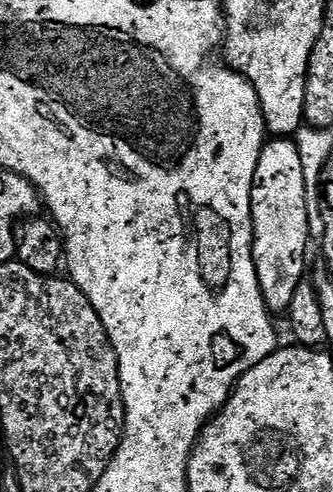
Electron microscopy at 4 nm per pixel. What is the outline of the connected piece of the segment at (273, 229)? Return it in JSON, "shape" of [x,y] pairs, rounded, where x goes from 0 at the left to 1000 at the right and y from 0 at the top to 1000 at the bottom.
{"shape":[[[823,278],[790,297],[769,335],[751,415],[775,585],[814,636],[868,634],[877,602],[913,573],[916,559],[907,557],[919,551],[919,508],[937,500],[913,335],[901,335],[895,295],[880,280]]]}

